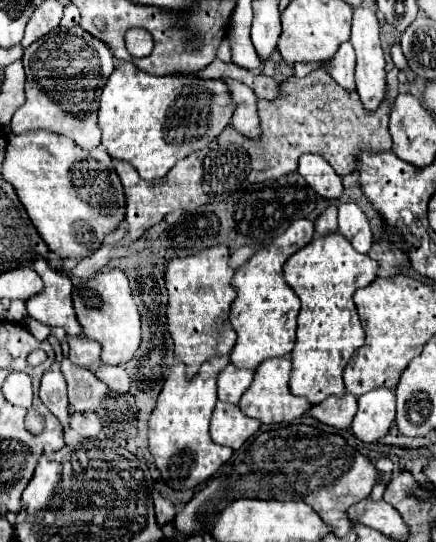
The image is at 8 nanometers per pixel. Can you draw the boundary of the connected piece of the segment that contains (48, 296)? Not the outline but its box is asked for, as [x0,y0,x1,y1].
[27,257,81,335]

